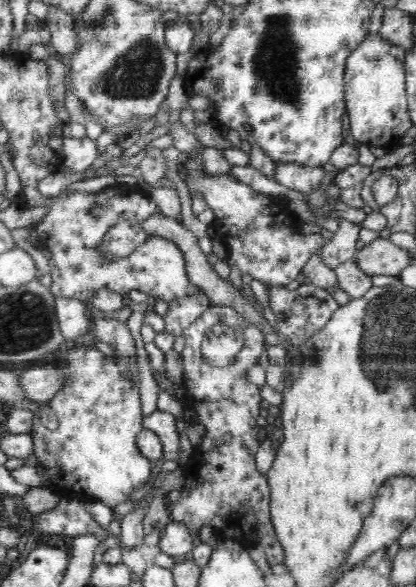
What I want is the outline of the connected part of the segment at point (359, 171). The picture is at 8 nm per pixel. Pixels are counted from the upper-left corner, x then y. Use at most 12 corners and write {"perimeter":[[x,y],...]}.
{"perimeter":[[354,164],[332,180],[348,206],[366,209],[361,187],[370,166]]}

